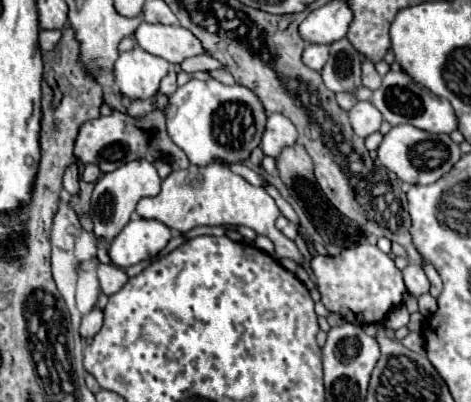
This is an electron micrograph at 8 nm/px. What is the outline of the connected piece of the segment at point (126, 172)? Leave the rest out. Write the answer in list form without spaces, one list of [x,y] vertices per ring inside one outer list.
[[[133,160],[133,162],[127,162],[109,174],[103,174],[95,182],[95,190],[93,190],[93,192],[97,192],[95,236],[103,238],[105,242],[111,242],[123,230],[123,226],[129,222],[131,214],[135,212],[137,202],[141,198],[147,198],[147,196],[157,196],[159,186],[161,186],[161,178],[149,160]]]

